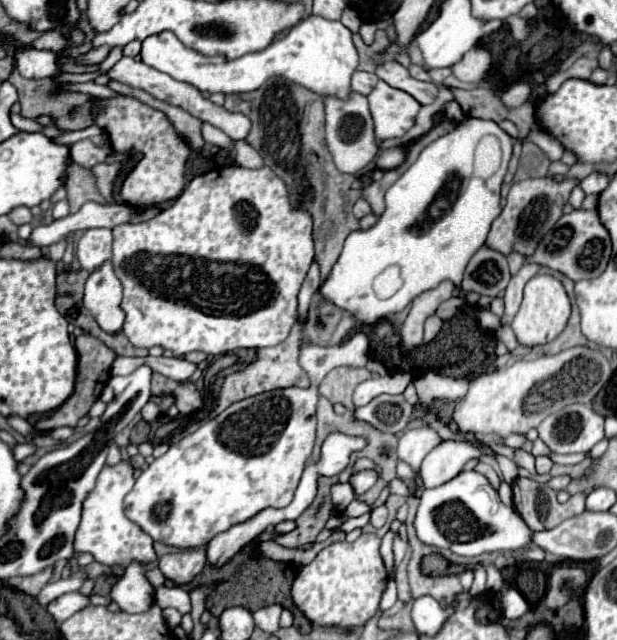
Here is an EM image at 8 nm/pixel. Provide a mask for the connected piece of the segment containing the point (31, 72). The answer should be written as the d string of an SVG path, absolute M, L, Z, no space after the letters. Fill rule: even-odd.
M18 49L16 51L18 71L28 79L50 77L56 71L58 55L54 51L36 51L36 49Z

